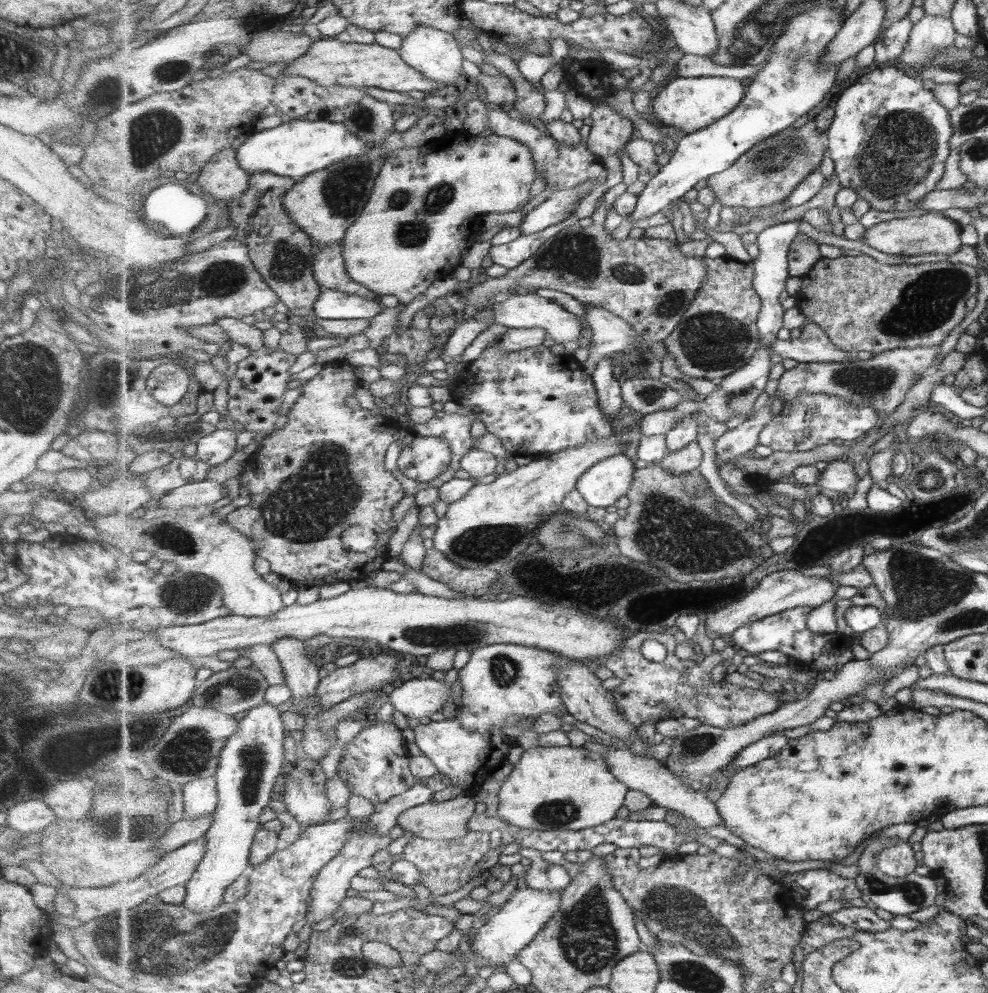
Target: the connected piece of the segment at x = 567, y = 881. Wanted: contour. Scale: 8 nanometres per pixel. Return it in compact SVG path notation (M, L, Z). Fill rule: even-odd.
M539 852L539 858L533 858L533 864L529 865L529 874L524 878L526 886L544 891L563 892L572 883L571 874L563 866L549 864L547 860L543 860L541 854Z

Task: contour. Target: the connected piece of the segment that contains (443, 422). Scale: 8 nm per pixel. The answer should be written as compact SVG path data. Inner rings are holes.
M540 344L536 347L526 348L521 352L502 351L499 347L486 347L479 357L458 375L452 389L453 400L462 405L462 409L456 413L437 411L433 419L426 423L410 423L405 428L405 436L399 438L389 447L389 454L385 458L387 470L402 482L406 494L414 496L427 486L436 486L439 482L429 481L426 485L413 482L406 474L401 472L398 466L402 450L417 436L441 437L451 443L453 451L452 463L447 472L444 472L443 479L449 474L459 472L462 469L461 459L473 448L474 442L471 437L471 426L475 420L481 420L488 432L496 435L502 442L504 448L513 455L540 456L545 452L557 453L575 446L583 446L596 440L609 438L614 434L615 424L606 418L601 410L600 399L592 376L585 370L583 364L577 362L571 354L555 355L549 347ZM473 406L478 406L479 411L474 412Z

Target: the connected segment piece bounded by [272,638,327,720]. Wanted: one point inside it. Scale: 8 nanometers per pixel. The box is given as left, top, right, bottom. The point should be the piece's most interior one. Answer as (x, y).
(302, 674)

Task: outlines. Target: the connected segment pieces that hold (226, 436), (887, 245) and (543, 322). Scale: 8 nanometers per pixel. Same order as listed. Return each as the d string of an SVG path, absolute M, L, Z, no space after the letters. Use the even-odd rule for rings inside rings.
M215 430L197 442L196 458L208 462L210 466L219 466L233 458L237 452L238 430Z
M929 213L923 216L895 218L881 222L867 230L866 244L885 254L899 256L921 256L921 254L959 253L964 245L961 237L963 228L955 220L945 218L943 214Z
M529 290L525 294L511 294L505 301L494 302L493 312L495 322L507 328L543 328L559 344L571 340L580 343L584 336L584 322L574 312L561 306L561 303L543 298L535 290Z

